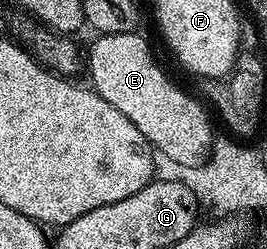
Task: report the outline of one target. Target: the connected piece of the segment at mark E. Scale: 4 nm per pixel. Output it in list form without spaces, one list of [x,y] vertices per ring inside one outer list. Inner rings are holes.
[[[135,30],[126,33],[97,34],[88,47],[88,71],[92,74],[91,86],[118,113],[126,113],[134,125],[138,125],[138,133],[146,137],[156,151],[161,151],[167,157],[174,158],[184,165],[198,166],[212,153],[214,132],[204,107],[192,95],[187,95],[176,83],[168,80],[168,75],[156,64],[148,43]]]

